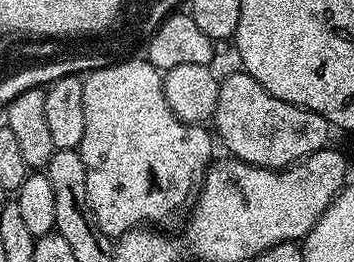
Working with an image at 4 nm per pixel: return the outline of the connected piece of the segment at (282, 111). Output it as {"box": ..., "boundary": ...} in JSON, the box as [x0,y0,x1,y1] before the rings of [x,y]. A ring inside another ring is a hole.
{"box":[212,70,332,168],"boundary":[[[237,70],[238,72],[234,72],[231,74],[227,80],[223,79],[218,86],[218,97],[216,98],[216,110],[214,111],[212,117],[212,125],[214,124],[213,131],[216,133],[218,131],[217,139],[220,141],[222,139],[222,144],[227,148],[229,155],[236,160],[243,160],[246,164],[251,164],[252,166],[260,166],[261,168],[286,168],[290,164],[298,164],[302,160],[307,160],[312,154],[316,154],[316,150],[320,150],[321,148],[327,147],[328,141],[326,140],[330,136],[330,132],[332,133],[332,126],[329,124],[326,119],[324,119],[320,114],[316,114],[312,110],[308,110],[307,108],[301,108],[300,106],[296,106],[295,104],[289,104],[288,102],[284,102],[280,98],[276,98],[272,94],[268,94],[268,90],[264,90],[264,86],[260,86],[260,82],[256,82],[256,78],[252,78],[249,74],[244,70]]]}

